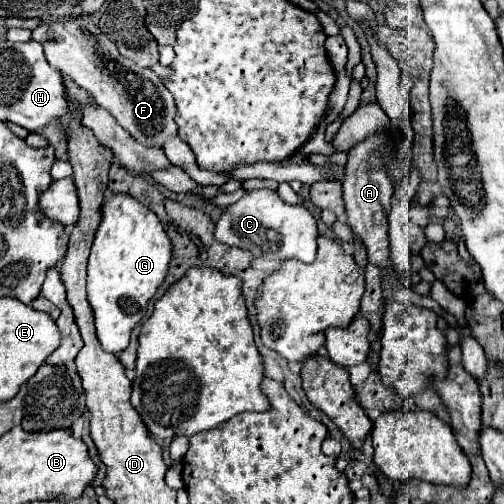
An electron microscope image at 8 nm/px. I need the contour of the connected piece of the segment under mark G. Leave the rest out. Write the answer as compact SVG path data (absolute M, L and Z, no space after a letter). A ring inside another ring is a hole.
M112 196L110 200L104 202L102 222L96 232L92 252L90 252L90 262L88 262L88 300L94 310L98 340L106 352L120 354L128 348L132 328L146 316L148 302L164 282L170 260L172 260L172 242L166 236L154 212L138 204L138 200L134 200L132 196Z

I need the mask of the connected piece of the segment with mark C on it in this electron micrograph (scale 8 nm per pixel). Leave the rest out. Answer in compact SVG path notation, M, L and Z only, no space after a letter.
M252 190L246 192L236 204L226 206L216 220L214 238L222 244L236 246L242 250L252 252L254 256L284 260L284 258L296 258L306 264L314 262L316 258L316 220L314 216L300 204L292 206L286 204L276 190Z

